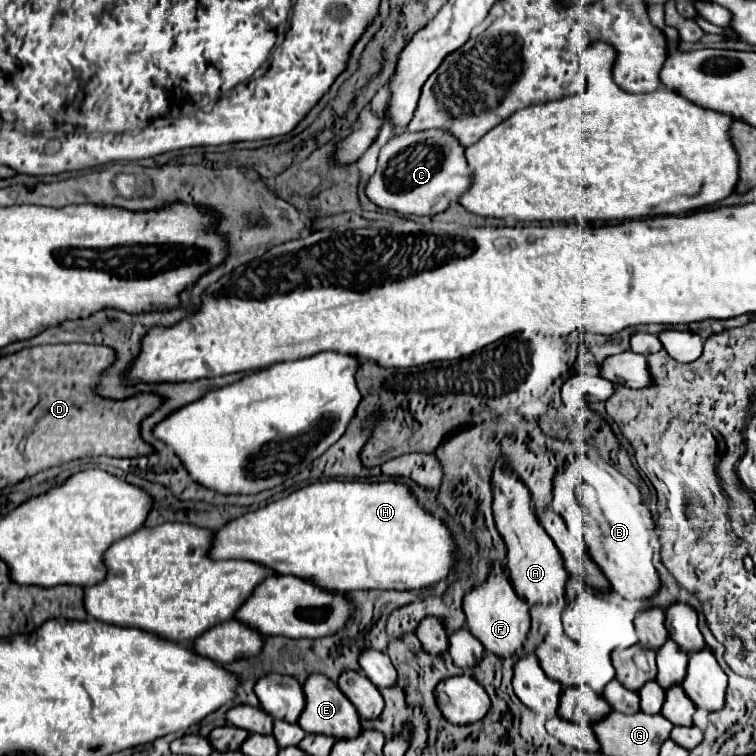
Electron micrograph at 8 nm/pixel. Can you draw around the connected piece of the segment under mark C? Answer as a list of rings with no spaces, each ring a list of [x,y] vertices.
[[[404,131],[392,137],[378,155],[376,173],[366,183],[366,197],[382,207],[402,215],[436,215],[468,189],[470,175],[464,159],[464,149],[446,131]]]

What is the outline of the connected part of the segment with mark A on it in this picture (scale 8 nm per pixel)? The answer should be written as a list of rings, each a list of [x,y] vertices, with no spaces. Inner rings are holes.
[[[500,463],[494,467],[494,473],[492,473],[492,515],[494,515],[496,529],[508,549],[506,565],[510,569],[510,579],[516,591],[528,603],[550,603],[564,597],[564,585],[566,585],[568,573],[562,567],[562,557],[554,541],[546,535],[546,531],[538,523],[536,515],[530,511],[530,493],[526,485],[508,467]]]

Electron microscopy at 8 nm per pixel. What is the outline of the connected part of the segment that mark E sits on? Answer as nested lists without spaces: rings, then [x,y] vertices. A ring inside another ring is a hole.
[[[316,673],[308,675],[308,679],[302,685],[302,691],[306,697],[306,705],[304,705],[304,713],[298,719],[298,725],[306,733],[324,733],[324,735],[332,735],[334,739],[352,739],[362,731],[356,707],[352,707],[348,697],[344,697],[338,685],[330,681],[326,675],[316,675]]]

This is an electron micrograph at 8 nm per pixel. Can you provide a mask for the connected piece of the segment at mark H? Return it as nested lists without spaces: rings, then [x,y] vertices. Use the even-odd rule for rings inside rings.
[[[324,481],[310,483],[284,499],[278,499],[258,511],[240,515],[216,529],[208,555],[210,559],[220,561],[248,559],[276,571],[276,575],[294,575],[332,593],[350,593],[358,589],[410,591],[428,587],[448,575],[452,569],[454,543],[448,527],[426,513],[414,495],[408,493],[408,487],[400,483]]]

